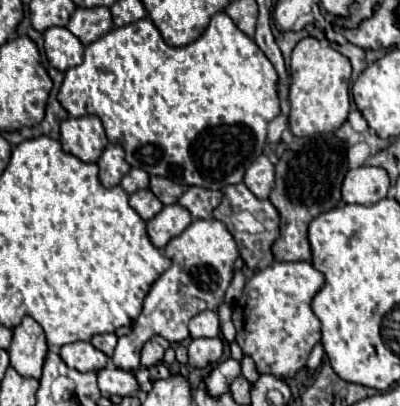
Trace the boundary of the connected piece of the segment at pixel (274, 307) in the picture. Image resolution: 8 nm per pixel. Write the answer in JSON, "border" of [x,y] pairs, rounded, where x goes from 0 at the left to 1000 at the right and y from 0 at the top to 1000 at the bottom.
{"border":[[[688,643],[613,697],[608,727],[583,766],[583,796],[593,810],[588,835],[608,869],[638,884],[648,919],[718,933],[768,899],[783,850],[803,835],[803,796],[778,766],[778,736],[808,697],[808,672],[798,672],[773,643]]]}

